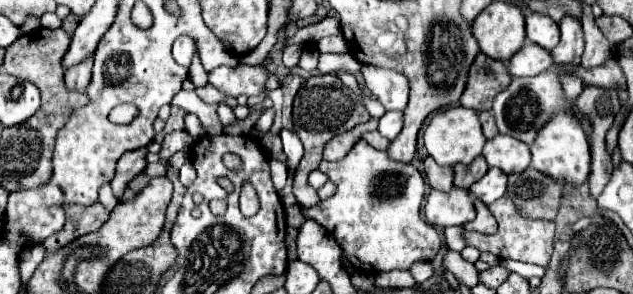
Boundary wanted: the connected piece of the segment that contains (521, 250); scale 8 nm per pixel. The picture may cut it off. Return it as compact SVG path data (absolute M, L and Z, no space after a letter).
M502 197L488 205L492 215L498 221L498 231L494 235L484 235L484 233L474 233L474 231L462 231L462 237L466 245L476 247L478 251L488 251L494 253L498 259L514 259L514 261L524 261L524 263L534 263L546 267L550 257L552 257L552 243L554 243L554 221L544 221L544 219L526 219L518 213L516 205L510 201L510 197Z

